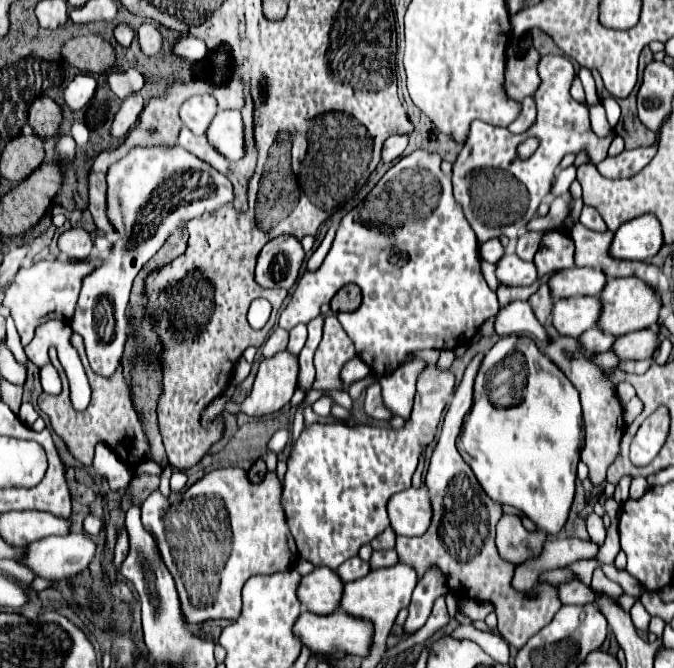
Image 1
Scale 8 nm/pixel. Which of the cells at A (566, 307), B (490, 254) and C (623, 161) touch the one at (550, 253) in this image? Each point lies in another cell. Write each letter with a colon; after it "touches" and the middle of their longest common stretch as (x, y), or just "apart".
A: apart
B: apart
C: apart

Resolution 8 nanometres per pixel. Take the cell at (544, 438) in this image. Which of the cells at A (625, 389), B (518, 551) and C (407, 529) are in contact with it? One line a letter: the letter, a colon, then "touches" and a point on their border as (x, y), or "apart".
A: apart
B: touches (544, 531)
C: apart

